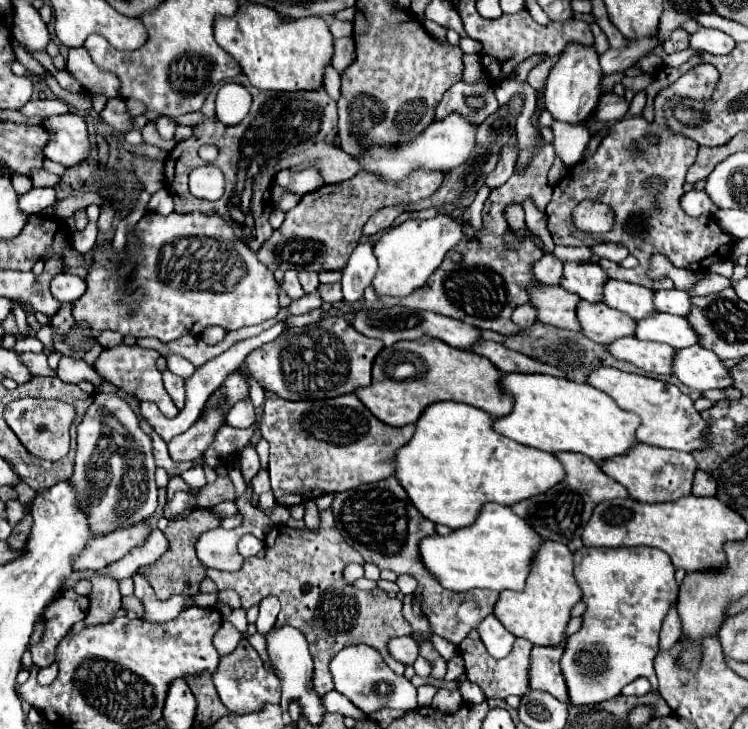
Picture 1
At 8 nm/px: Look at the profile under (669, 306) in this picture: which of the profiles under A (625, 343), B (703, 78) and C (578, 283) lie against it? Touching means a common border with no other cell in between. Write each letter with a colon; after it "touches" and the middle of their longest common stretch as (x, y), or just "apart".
A: apart
B: touches (663, 288)
C: apart

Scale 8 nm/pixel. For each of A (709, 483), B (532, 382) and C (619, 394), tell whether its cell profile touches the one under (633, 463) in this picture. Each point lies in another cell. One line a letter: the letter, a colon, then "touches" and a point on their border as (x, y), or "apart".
A: touches (692, 481)
B: touches (618, 454)
C: touches (664, 447)

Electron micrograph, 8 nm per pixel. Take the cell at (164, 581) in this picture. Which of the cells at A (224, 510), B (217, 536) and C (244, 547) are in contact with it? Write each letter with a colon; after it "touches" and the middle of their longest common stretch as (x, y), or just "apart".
A: touches (214, 514)
B: touches (195, 546)
C: apart

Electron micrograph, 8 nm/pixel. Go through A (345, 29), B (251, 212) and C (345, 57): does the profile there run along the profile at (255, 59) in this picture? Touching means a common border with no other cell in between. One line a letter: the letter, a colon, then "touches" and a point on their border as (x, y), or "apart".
A: touches (329, 28)
B: touches (276, 90)
C: touches (332, 50)

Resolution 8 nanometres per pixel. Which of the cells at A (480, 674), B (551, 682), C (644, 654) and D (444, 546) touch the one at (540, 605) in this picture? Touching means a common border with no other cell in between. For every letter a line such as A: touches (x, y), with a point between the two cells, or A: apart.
A: touches (527, 640)
B: touches (545, 645)
C: touches (574, 577)
D: touches (527, 575)

